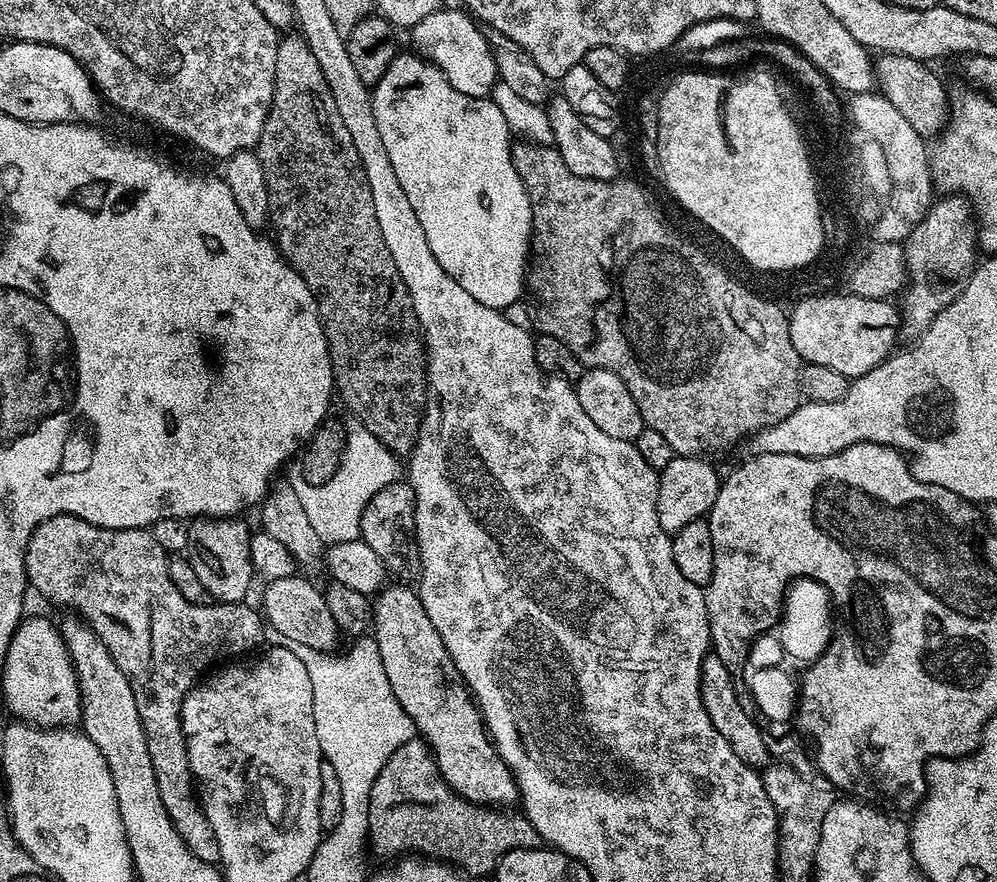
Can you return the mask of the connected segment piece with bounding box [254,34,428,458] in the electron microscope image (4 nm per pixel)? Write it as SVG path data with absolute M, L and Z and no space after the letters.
M303 35L288 36L284 41L277 43L274 48L274 90L266 122L262 126L260 141L254 149L261 163L266 180L266 191L269 194L269 221L270 228L276 231L275 243L278 245L281 256L287 260L288 265L294 269L303 284L308 287L311 299L316 302L318 322L324 327L328 339L328 353L332 363L334 388L344 399L344 404L356 415L355 419L364 425L364 428L382 442L398 458L404 458L411 453L416 445L416 435L420 433L420 419L424 416L424 402L428 399L428 373L426 371L426 353L424 350L424 334L420 330L420 323L414 314L412 296L406 290L406 282L398 274L394 266L394 258L386 242L382 239L382 229L378 227L378 217L374 214L374 198L370 194L370 182L366 182L366 170L362 170L362 158L358 158L358 150L354 150L354 141L342 123L342 114L338 114L338 105L334 102L334 94L330 94L330 86L326 86L326 77L322 74L322 66L318 66L318 58L310 50Z

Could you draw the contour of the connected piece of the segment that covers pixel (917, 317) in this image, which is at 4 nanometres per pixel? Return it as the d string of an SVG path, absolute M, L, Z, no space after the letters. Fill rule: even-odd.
M946 194L940 199L902 242L908 278L898 300L898 311L905 333L925 332L937 314L966 290L978 263L978 221L972 201L959 194Z

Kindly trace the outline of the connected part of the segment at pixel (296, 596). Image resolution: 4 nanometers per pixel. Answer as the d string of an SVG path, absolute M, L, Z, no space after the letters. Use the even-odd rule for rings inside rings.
M282 574L277 580L267 581L264 588L264 608L262 607L263 617L266 619L267 625L281 636L281 641L287 642L289 645L295 646L297 649L305 650L309 648L312 652L328 652L336 644L336 639L341 639L342 633L339 626L335 622L334 615L327 608L327 598L325 593L308 580L303 580L297 574Z

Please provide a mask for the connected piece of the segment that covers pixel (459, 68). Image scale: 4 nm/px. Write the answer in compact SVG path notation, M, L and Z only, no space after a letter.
M441 6L434 14L426 14L422 22L415 24L410 30L412 44L416 47L413 49L438 66L454 90L462 90L467 96L487 97L498 83L494 54L483 36L481 25L467 11L457 8Z

